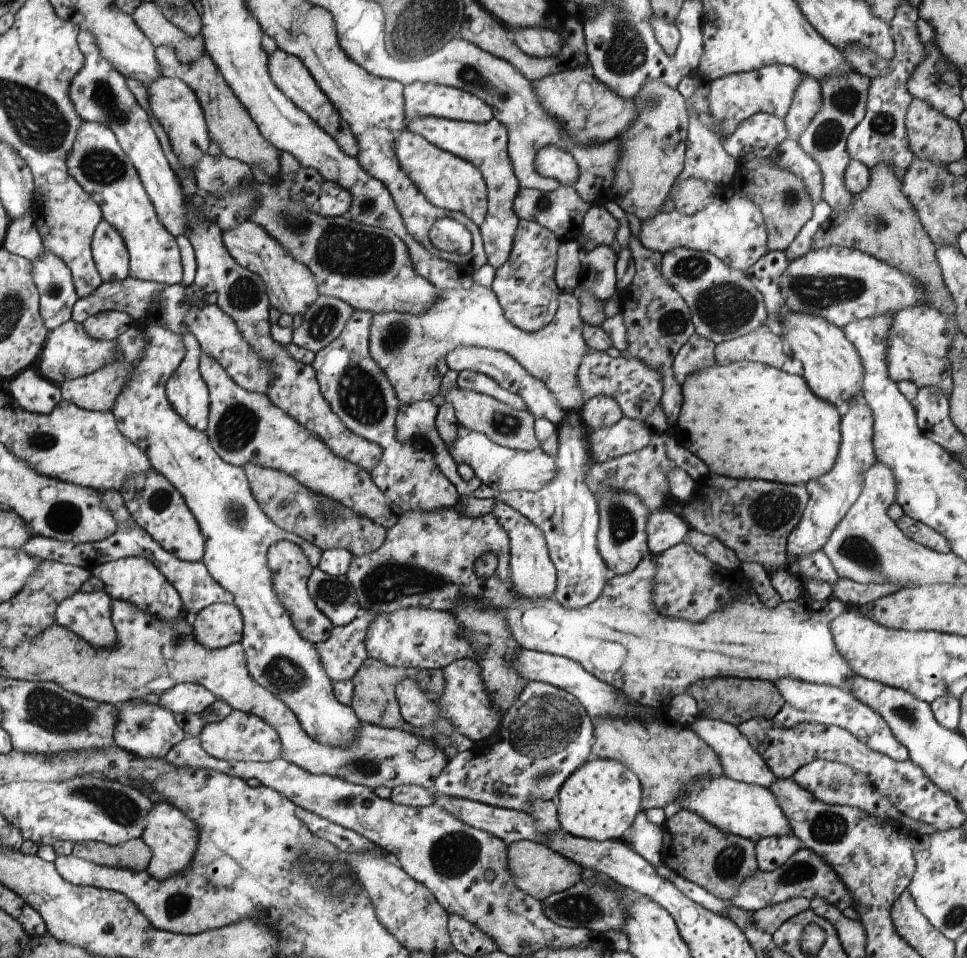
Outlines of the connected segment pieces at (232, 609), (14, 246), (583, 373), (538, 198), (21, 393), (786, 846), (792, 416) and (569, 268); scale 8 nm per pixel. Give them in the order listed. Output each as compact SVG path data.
M215 603L198 612L192 628L204 648L225 648L243 640L243 614L234 604Z
M31 210L13 220L11 229L7 232L4 249L8 250L8 253L22 256L31 262L38 260L45 253Z
M591 347L588 355L584 356L583 363L580 364L578 380L584 403L596 396L612 396L630 420L646 421L656 408L656 404L661 402L664 392L662 374L650 368L646 362L638 358L612 358L606 351L599 352Z
M561 185L554 192L540 192L524 189L522 186L514 203L515 213L520 220L538 222L552 230L558 239L572 238L576 226L572 222L582 222L590 204L576 193L573 186Z
M28 368L11 380L9 392L27 412L48 415L61 402L61 388Z
M795 836L766 838L755 844L759 871L772 872L791 859L792 854L802 848L801 841Z
M739 361L728 365L715 365L694 372L684 381L683 407L676 427L676 435L683 446L695 454L708 466L711 475L719 475L732 479L762 479L774 483L804 484L816 480L834 468L841 444L841 414L834 405L817 398L806 384L802 376L790 375L781 369L758 362Z
M568 240L561 243L559 263L556 266L556 285L563 292L572 292L578 286L578 270L580 270L580 242Z

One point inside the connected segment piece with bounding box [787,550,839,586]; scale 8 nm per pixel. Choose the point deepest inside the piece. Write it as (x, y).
(816, 566)

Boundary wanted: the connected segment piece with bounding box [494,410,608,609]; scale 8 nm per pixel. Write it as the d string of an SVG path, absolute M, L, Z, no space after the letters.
M580 410L566 412L560 422L556 479L537 492L495 492L495 500L502 500L538 526L547 540L550 558L558 570L558 587L554 599L564 608L580 609L599 599L608 583L608 568L599 552L599 504L589 488L588 472L594 463L588 429L583 424Z

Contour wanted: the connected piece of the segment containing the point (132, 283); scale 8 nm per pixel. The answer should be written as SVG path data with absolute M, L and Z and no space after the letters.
M129 275L124 280L103 283L92 295L79 298L72 310L71 320L83 324L87 319L105 311L126 312L133 323L140 323L152 309L152 300L168 286L160 282L142 281Z

